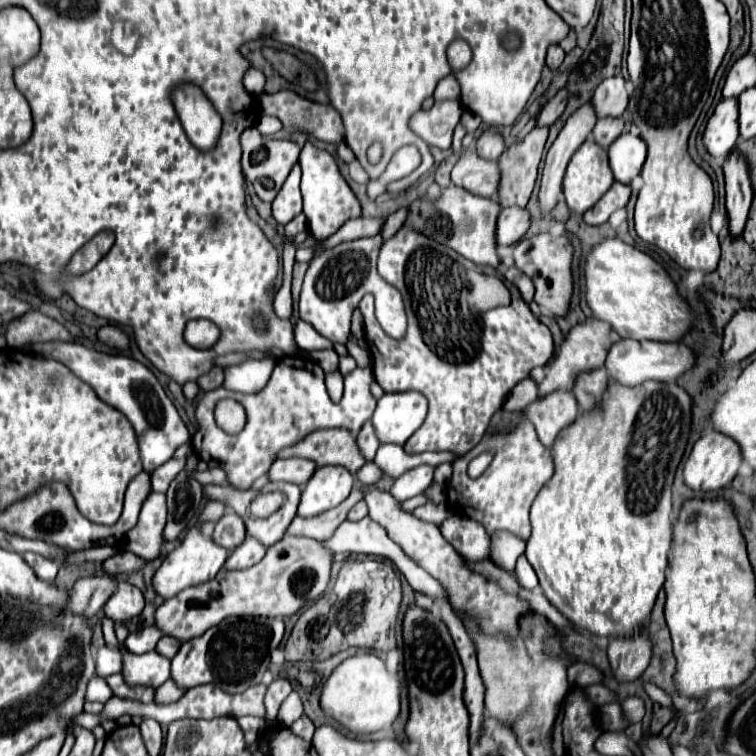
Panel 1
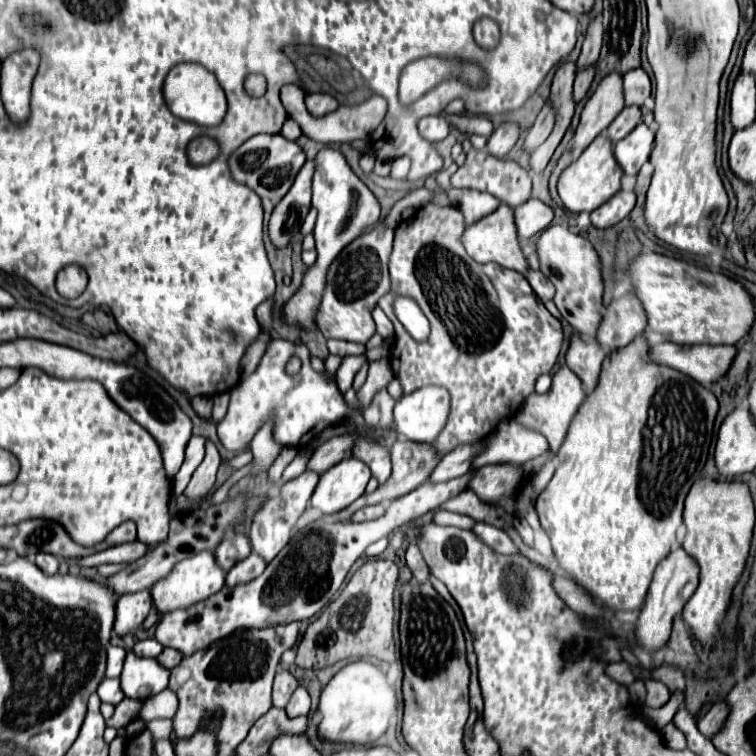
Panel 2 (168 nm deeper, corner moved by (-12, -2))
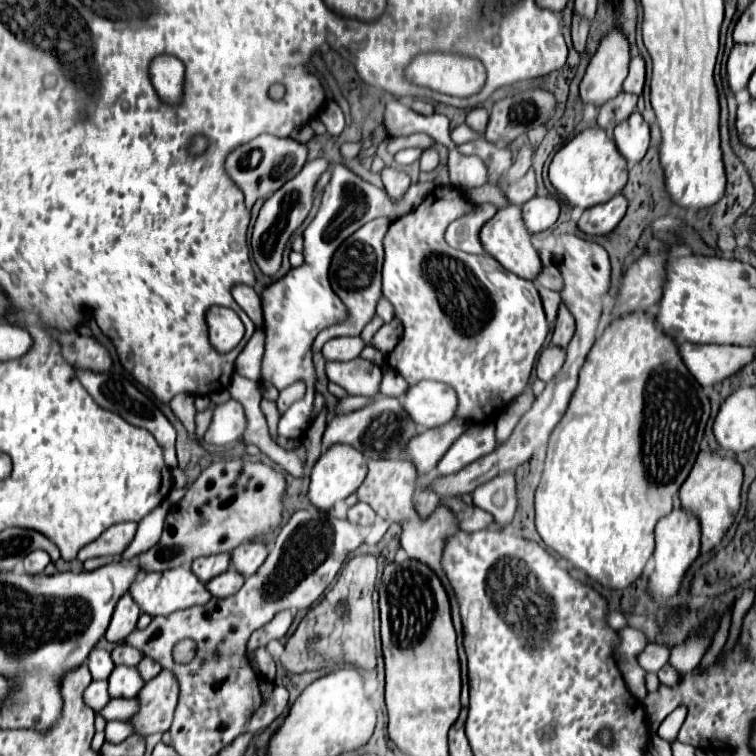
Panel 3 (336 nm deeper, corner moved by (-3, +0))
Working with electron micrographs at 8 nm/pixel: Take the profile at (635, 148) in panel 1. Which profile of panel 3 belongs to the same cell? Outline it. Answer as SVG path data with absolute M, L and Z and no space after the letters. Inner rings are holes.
M639 112L631 114L623 126L615 128L615 144L619 154L627 160L629 168L645 156L649 146L649 124Z

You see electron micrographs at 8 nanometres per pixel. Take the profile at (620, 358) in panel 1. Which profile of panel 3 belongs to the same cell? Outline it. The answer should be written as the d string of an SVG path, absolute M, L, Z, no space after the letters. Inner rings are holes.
M681 342L679 356L687 370L703 388L733 376L755 356L755 348L749 346L717 346L717 344L691 344Z

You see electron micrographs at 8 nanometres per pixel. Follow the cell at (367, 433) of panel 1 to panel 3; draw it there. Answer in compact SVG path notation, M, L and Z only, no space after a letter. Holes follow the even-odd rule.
M355 358L349 362L327 362L327 378L343 386L351 396L365 396L375 400L379 396L381 368L375 362Z

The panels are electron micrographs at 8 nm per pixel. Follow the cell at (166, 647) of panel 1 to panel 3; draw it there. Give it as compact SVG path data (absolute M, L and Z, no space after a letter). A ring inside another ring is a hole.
M145 656L143 662L139 662L137 670L143 674L143 680L151 680L151 678L155 678L155 676L161 672L161 666L159 666L153 658Z

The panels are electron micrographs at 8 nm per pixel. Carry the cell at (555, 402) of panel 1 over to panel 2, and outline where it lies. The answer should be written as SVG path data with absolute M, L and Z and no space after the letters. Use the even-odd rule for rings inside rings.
M560 366L558 372L552 376L552 388L546 394L532 394L528 396L528 400L524 400L524 404L520 406L520 410L516 412L516 420L520 420L520 424L524 424L526 428L536 428L536 432L544 434L550 450L558 452L558 448L562 446L568 426L574 418L574 414L578 412L580 404L584 400L584 390L582 390L582 382L580 378L568 368L568 366Z

